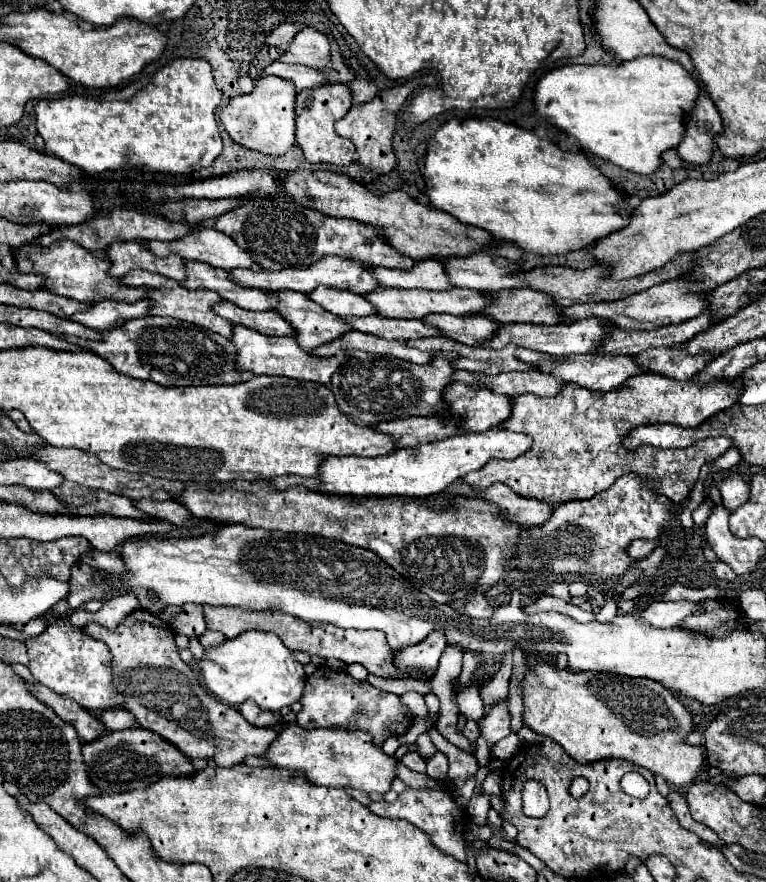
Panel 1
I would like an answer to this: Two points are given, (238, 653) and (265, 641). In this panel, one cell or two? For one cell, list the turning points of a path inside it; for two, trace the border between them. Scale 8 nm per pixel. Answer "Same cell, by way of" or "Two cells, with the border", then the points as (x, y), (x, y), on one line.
Same cell, by way of (251, 652)

